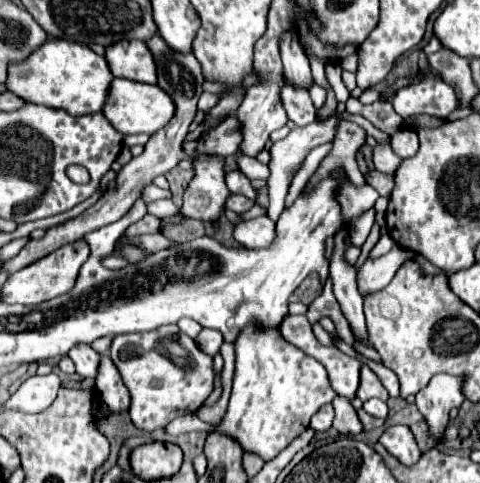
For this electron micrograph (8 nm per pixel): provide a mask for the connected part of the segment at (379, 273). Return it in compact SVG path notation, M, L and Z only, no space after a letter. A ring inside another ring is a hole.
M396 244L388 254L380 256L380 258L368 258L362 264L362 268L358 270L360 294L368 296L368 294L374 294L374 292L386 288L390 284L390 280L394 278L396 270L402 266L402 262L412 256L414 256L414 252Z

